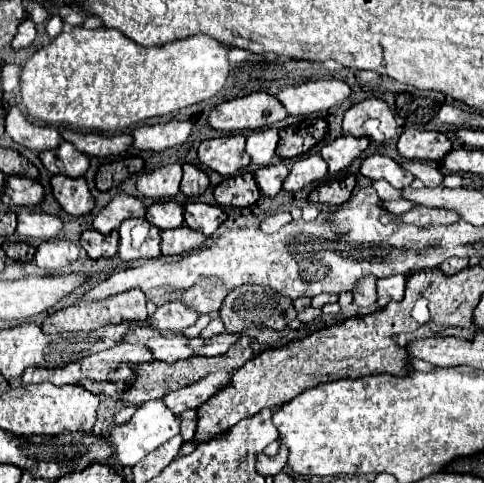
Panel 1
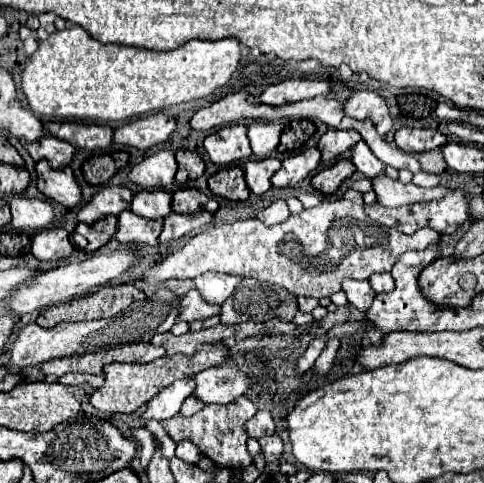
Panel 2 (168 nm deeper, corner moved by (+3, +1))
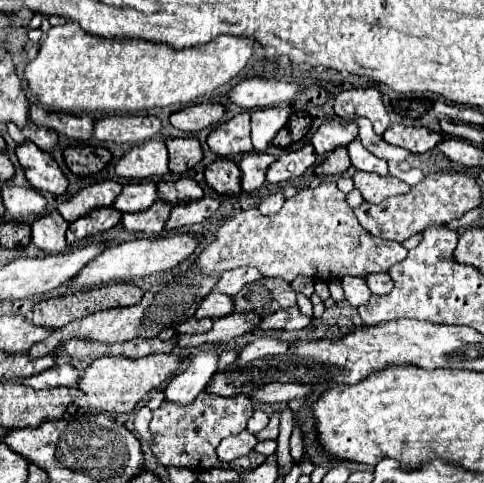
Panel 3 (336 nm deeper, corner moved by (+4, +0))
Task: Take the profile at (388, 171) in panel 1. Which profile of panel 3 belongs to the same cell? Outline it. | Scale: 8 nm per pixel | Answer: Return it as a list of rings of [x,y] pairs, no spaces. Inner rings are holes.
[[[356,138],[354,142],[350,142],[348,146],[348,154],[352,160],[352,166],[356,170],[364,170],[364,172],[376,172],[376,174],[388,174],[388,164],[380,158],[376,158],[372,152],[368,152],[362,142]]]

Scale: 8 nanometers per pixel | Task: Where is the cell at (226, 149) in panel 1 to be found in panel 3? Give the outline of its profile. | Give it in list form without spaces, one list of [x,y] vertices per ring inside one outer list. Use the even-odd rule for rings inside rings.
[[[238,114],[228,122],[222,122],[208,134],[210,150],[220,158],[252,152],[250,142],[250,114]]]

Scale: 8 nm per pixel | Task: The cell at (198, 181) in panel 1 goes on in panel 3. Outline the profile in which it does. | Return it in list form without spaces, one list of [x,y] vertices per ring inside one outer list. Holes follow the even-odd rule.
[[[172,138],[166,140],[166,148],[170,154],[170,170],[174,174],[184,174],[192,170],[198,162],[202,162],[202,148],[196,138]]]

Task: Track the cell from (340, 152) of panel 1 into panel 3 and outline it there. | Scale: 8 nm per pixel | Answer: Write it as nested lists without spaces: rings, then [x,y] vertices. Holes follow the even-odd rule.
[[[326,122],[312,136],[312,146],[316,154],[330,154],[338,146],[348,146],[356,138],[358,138],[358,126],[354,122],[350,124]]]

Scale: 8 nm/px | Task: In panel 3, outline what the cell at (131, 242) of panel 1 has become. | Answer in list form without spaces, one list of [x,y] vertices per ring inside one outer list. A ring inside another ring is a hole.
[[[156,200],[146,212],[136,212],[136,214],[122,214],[122,224],[124,230],[128,232],[142,232],[148,236],[158,236],[164,230],[166,218],[170,214],[172,206]]]

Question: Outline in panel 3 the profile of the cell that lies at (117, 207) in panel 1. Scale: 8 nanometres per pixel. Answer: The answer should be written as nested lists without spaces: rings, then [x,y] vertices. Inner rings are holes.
[[[104,180],[82,188],[76,196],[62,202],[58,206],[58,212],[66,222],[74,222],[96,208],[110,208],[114,204],[114,198],[118,198],[120,192],[122,192],[122,186],[118,182]]]

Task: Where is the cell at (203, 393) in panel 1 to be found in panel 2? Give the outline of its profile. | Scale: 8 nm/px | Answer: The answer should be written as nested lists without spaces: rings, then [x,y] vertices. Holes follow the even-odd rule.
[[[221,365],[221,367],[211,367],[201,371],[197,377],[197,387],[195,387],[195,397],[199,397],[205,403],[231,403],[241,395],[247,395],[251,389],[251,379],[247,373]]]

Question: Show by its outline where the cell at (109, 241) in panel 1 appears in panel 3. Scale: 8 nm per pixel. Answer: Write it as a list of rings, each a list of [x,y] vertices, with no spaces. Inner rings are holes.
[[[98,208],[94,212],[90,212],[88,216],[78,218],[68,228],[68,232],[72,234],[72,242],[114,228],[120,222],[120,216],[122,214],[118,210],[114,210],[114,208]]]

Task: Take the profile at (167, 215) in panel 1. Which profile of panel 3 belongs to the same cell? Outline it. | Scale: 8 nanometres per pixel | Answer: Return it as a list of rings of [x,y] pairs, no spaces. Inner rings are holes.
[[[154,182],[144,184],[126,184],[122,194],[116,198],[114,208],[120,212],[144,212],[148,210],[158,198],[158,190]]]

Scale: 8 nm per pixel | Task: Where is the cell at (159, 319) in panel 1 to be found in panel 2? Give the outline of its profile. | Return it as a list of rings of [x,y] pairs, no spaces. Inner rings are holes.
[[[191,289],[183,299],[181,299],[181,317],[183,321],[195,321],[195,319],[207,319],[213,315],[219,315],[221,305],[211,305],[207,303],[195,289]]]

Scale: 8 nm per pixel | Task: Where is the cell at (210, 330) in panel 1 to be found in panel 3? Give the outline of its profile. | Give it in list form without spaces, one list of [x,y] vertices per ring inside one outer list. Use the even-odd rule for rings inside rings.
[[[192,318],[190,322],[182,322],[176,330],[178,330],[178,334],[204,334],[210,328],[212,328],[212,320],[210,318],[202,318],[202,320]]]

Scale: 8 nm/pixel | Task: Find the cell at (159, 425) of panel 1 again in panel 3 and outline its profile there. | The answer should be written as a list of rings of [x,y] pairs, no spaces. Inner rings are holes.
[[[214,350],[198,352],[188,364],[188,368],[182,374],[174,376],[170,384],[164,388],[166,402],[180,404],[180,406],[188,406],[190,402],[194,402],[194,398],[200,392],[204,392],[206,384],[216,372],[216,360],[218,360],[218,354]]]

